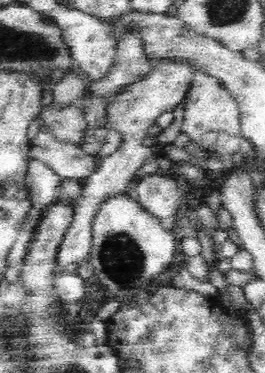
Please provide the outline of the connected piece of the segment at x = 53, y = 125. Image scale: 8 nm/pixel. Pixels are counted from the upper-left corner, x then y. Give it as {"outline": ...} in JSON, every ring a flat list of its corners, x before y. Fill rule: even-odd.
{"outline":[[79,104,70,105,61,109,52,109,52,106,44,109,37,123,47,126,58,140,83,149,88,136,88,124]]}

